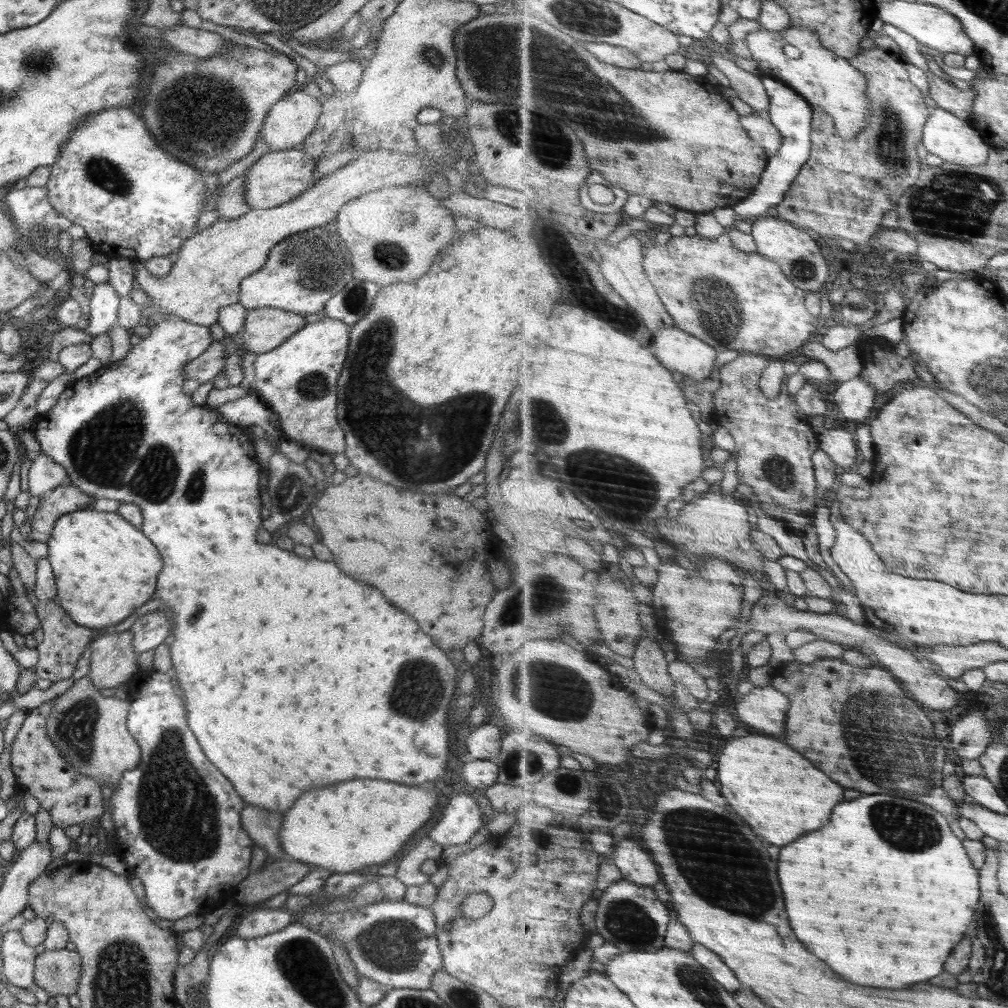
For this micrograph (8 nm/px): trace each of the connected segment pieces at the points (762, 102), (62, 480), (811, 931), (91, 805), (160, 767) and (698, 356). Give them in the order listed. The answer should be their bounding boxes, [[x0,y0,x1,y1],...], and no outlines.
[[710,49,771,115],[28,453,67,496],[780,794,982,988],[12,699,104,830],[109,668,254,920],[656,326,718,380]]

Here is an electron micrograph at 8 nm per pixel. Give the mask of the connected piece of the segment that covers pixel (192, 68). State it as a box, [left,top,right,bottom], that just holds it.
[140,45,298,176]

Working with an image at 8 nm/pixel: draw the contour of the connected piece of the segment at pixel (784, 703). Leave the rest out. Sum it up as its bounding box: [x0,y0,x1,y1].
[737,686,792,735]

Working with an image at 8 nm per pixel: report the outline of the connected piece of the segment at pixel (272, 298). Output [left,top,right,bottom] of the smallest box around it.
[239,226,353,314]

